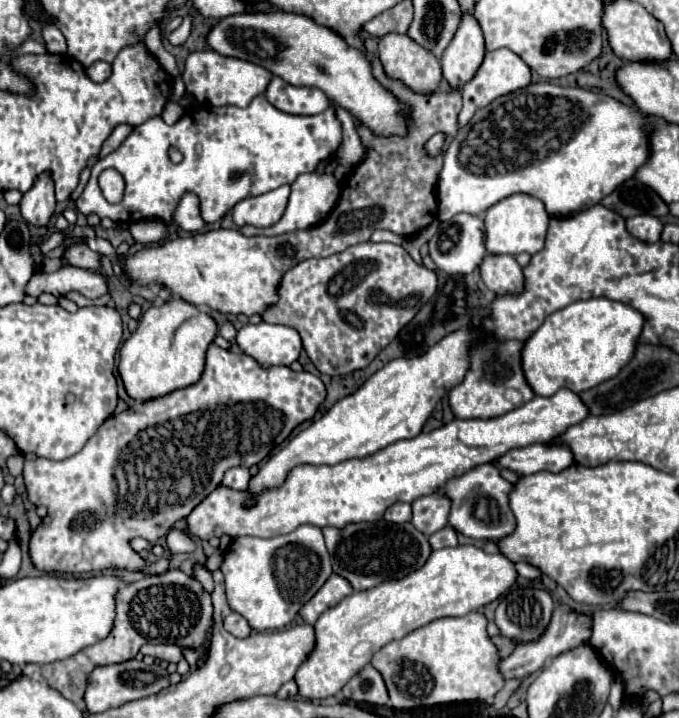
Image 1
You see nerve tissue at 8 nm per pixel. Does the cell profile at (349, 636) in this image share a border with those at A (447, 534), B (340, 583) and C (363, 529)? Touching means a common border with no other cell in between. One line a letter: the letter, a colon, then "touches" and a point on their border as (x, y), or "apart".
A: touches (445, 546)
B: touches (333, 606)
C: touches (397, 578)

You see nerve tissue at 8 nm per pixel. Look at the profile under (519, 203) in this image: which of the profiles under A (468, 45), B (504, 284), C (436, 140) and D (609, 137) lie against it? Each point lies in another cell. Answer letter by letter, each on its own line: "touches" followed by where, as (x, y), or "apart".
A: apart
B: touches (500, 255)
C: apart
D: touches (525, 194)

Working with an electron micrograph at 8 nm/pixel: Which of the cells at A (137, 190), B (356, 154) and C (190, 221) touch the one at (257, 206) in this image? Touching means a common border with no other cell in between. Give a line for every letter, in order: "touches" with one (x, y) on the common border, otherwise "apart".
A: touches (258, 194)
B: apart
C: apart

